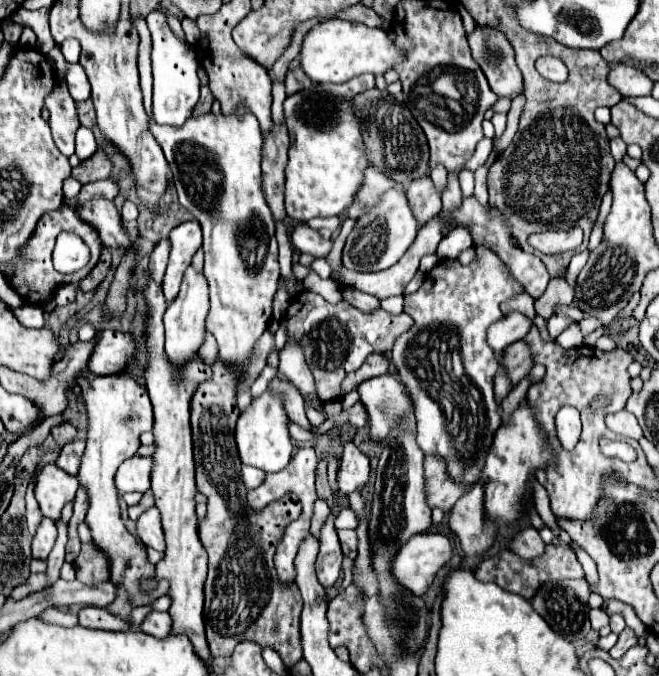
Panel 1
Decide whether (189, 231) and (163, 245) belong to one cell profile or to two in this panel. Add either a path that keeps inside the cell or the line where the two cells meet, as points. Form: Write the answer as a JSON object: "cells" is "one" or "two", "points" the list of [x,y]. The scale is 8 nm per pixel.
{"cells":"two","points":[[160,284],[163,284],[164,272],[166,271],[169,260],[170,245],[169,240],[167,238]]}

